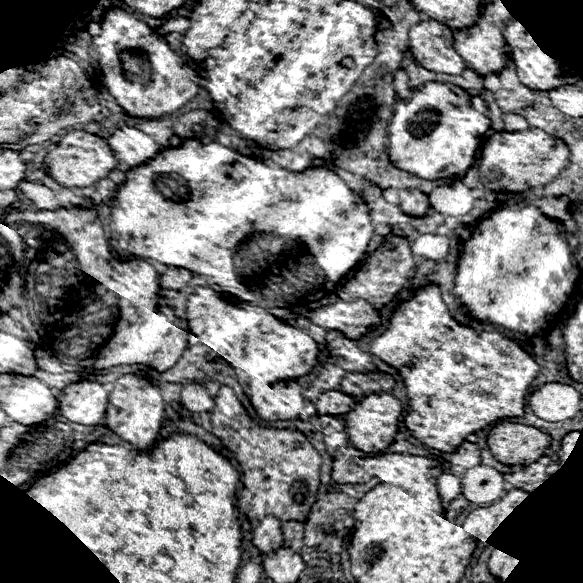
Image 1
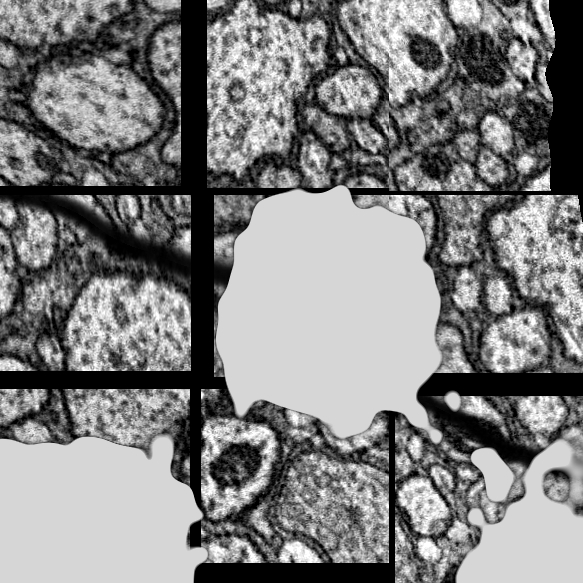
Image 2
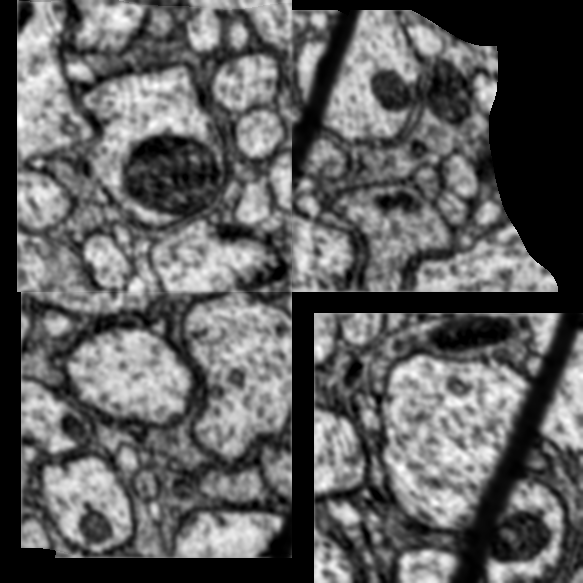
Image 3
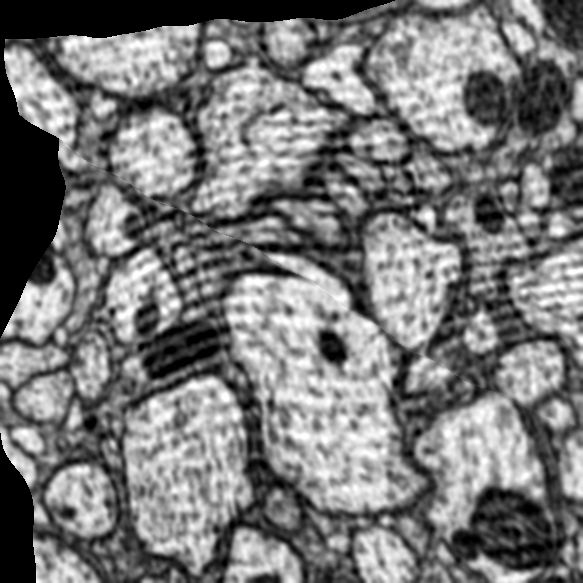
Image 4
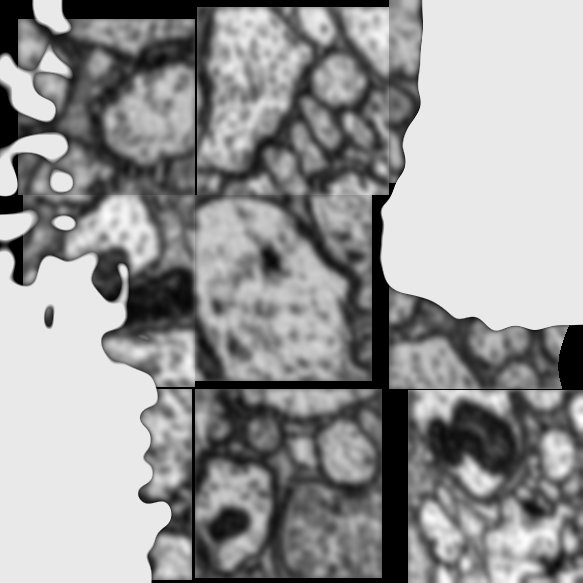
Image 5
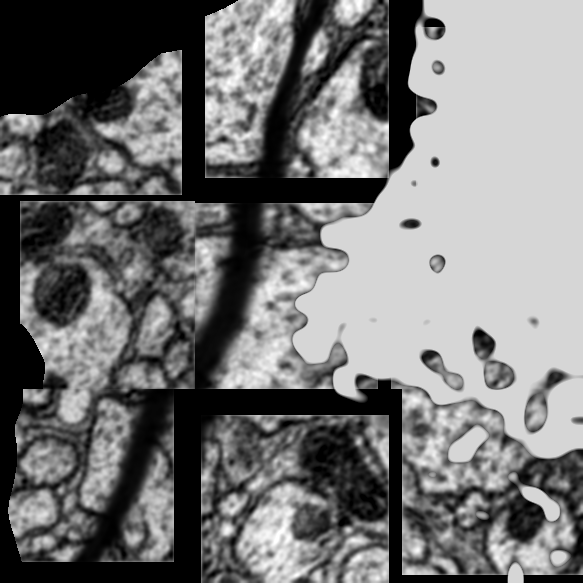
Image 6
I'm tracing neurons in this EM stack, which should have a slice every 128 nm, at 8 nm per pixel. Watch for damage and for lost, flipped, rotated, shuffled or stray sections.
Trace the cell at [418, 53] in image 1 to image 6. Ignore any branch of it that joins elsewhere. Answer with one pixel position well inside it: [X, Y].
[372, 571]

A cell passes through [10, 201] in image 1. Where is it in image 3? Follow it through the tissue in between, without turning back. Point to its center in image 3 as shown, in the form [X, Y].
[125, 240]

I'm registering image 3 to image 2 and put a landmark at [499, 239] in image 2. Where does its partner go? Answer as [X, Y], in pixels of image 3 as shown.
[420, 283]

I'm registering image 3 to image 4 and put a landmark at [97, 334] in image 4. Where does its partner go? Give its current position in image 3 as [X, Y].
[34, 523]

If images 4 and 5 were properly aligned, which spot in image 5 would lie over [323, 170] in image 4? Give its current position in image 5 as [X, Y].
[294, 116]

